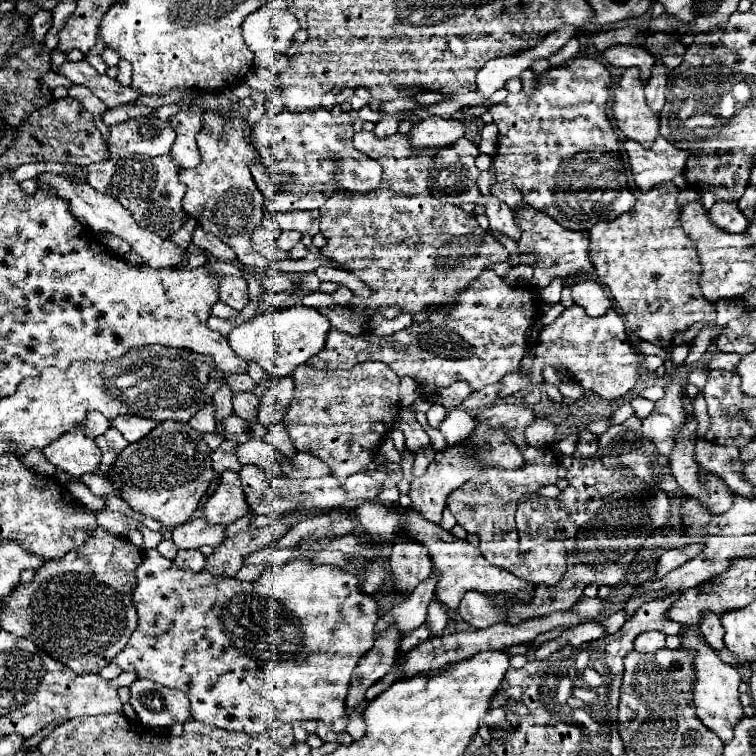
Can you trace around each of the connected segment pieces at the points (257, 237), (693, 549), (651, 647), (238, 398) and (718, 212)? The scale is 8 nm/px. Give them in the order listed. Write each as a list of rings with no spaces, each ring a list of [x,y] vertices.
[[[262,219],[262,223],[254,229],[252,233],[252,245],[254,251],[258,251],[260,255],[264,255],[268,261],[280,261],[280,259],[288,259],[286,253],[282,253],[276,245],[276,237],[280,235],[280,227],[276,225],[276,221],[270,219]]]
[[[686,545],[686,547],[680,547],[680,549],[670,549],[670,551],[664,551],[656,563],[656,573],[654,573],[654,579],[658,577],[664,577],[666,573],[670,573],[672,569],[678,569],[680,565],[684,565],[686,561],[694,559],[698,553],[700,553],[702,545]]]
[[[646,631],[646,633],[640,633],[636,637],[634,649],[640,651],[640,653],[654,653],[654,651],[664,647],[664,641],[666,641],[664,633],[660,633],[660,631]]]
[[[236,393],[232,397],[232,403],[234,403],[234,415],[246,421],[256,421],[260,411],[260,397],[256,397],[254,393]]]
[[[714,203],[710,209],[710,221],[726,233],[744,233],[744,229],[748,229],[748,221],[738,211],[736,203]]]

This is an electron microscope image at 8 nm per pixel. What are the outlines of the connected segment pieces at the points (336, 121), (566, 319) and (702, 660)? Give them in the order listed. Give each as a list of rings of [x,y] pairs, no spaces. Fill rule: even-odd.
[[[326,109],[290,113],[282,111],[274,117],[262,117],[254,129],[256,159],[252,161],[252,177],[264,195],[264,209],[268,213],[288,209],[320,209],[336,187],[348,187],[350,191],[370,191],[382,181],[382,167],[378,161],[358,153],[352,145],[355,134],[353,119],[347,112],[332,117]],[[324,153],[336,153],[340,161],[324,157]]]
[[[580,307],[566,309],[556,321],[542,327],[540,339],[532,347],[532,355],[534,355],[534,365],[532,365],[528,377],[516,371],[516,373],[506,373],[500,379],[500,383],[502,383],[502,387],[498,391],[500,399],[512,397],[512,395],[524,391],[528,383],[542,383],[544,367],[566,369],[568,373],[572,373],[572,379],[576,383],[580,383],[584,389],[590,389],[598,397],[608,399],[608,401],[624,397],[636,385],[636,381],[640,377],[638,369],[640,369],[642,357],[636,349],[632,349],[624,319],[616,311],[610,311],[604,317],[592,319]]]
[[[692,627],[680,629],[678,633],[682,637],[682,649],[690,649],[696,651],[696,657],[692,661],[692,667],[696,671],[696,683],[694,683],[694,703],[696,703],[696,717],[708,727],[712,729],[724,743],[728,743],[734,735],[734,727],[736,723],[744,717],[742,713],[742,705],[738,701],[740,693],[738,693],[738,685],[740,685],[740,675],[738,671],[724,663],[716,651],[702,639],[700,633],[696,633]]]

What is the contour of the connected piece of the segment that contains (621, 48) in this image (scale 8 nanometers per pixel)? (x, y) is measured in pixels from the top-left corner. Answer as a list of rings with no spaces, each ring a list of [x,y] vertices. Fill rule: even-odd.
[[[616,45],[610,47],[608,51],[604,51],[600,55],[600,59],[604,59],[606,63],[614,65],[614,67],[638,67],[640,69],[640,77],[642,83],[648,83],[648,79],[652,77],[652,67],[654,67],[654,57],[644,49],[644,47],[632,47],[632,45]]]

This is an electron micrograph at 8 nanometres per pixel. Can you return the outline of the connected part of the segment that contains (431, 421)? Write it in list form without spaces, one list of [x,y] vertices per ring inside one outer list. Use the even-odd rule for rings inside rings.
[[[434,403],[434,405],[430,407],[430,411],[426,413],[426,415],[428,415],[428,425],[430,425],[430,427],[440,427],[440,423],[442,423],[444,417],[446,417],[446,413],[448,413],[446,407]]]

